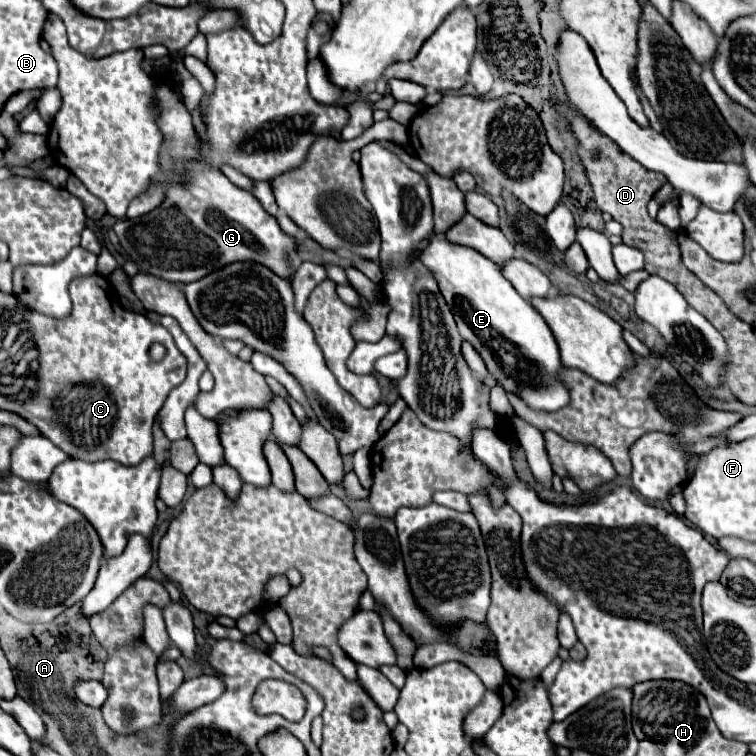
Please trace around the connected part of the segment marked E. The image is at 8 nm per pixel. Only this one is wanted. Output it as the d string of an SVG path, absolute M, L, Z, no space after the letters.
M432 233L428 247L418 257L434 275L440 293L454 313L460 335L482 355L490 375L498 379L504 391L516 393L538 411L566 407L570 397L566 387L556 381L562 363L554 335L542 315L502 277L498 265L474 249L452 245L444 233Z

